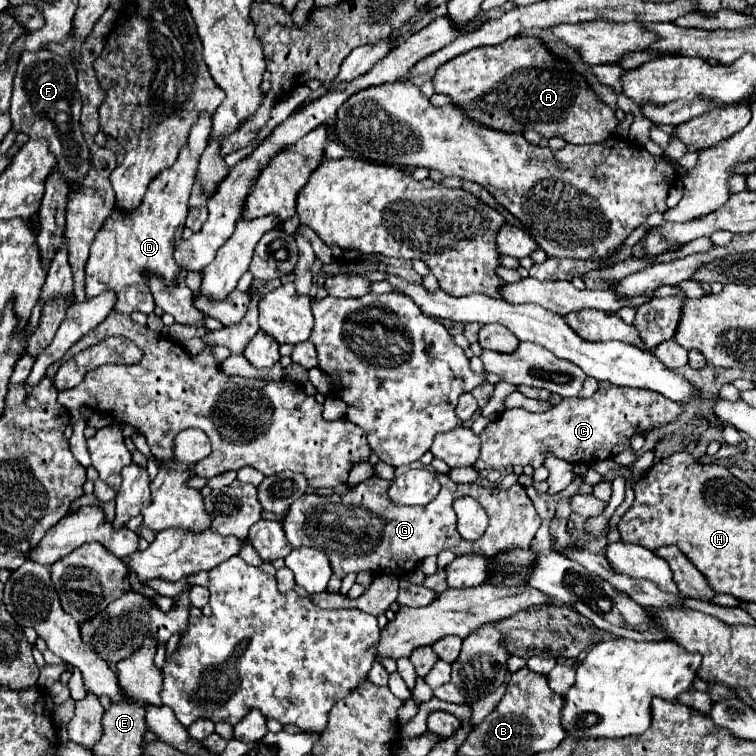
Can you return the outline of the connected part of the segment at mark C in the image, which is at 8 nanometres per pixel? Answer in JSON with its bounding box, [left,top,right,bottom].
[475,381,681,469]

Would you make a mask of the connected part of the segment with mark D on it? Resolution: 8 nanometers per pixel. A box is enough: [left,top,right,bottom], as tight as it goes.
[85,113,211,315]

